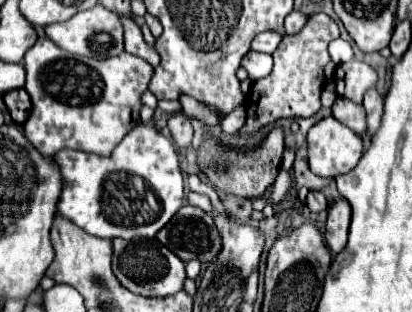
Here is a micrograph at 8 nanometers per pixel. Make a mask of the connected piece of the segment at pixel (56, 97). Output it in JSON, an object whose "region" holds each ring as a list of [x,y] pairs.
{"region":[[[40,37],[24,55],[24,69],[26,91],[32,99],[32,113],[24,123],[24,135],[44,157],[52,157],[64,147],[110,155],[138,123],[140,95],[146,91],[154,71],[148,61],[126,51],[110,59],[78,57],[56,47],[48,37]]]}

